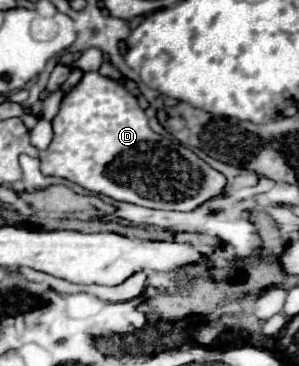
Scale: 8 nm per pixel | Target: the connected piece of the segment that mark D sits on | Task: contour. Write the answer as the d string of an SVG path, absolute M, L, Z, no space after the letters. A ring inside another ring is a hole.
M83 72L81 82L63 96L61 108L53 118L53 134L53 142L41 154L41 172L47 176L61 176L89 192L109 196L117 202L131 202L155 210L191 212L205 200L221 194L227 182L221 172L197 158L189 148L155 134L137 98L121 86L121 82L105 78L99 72Z

